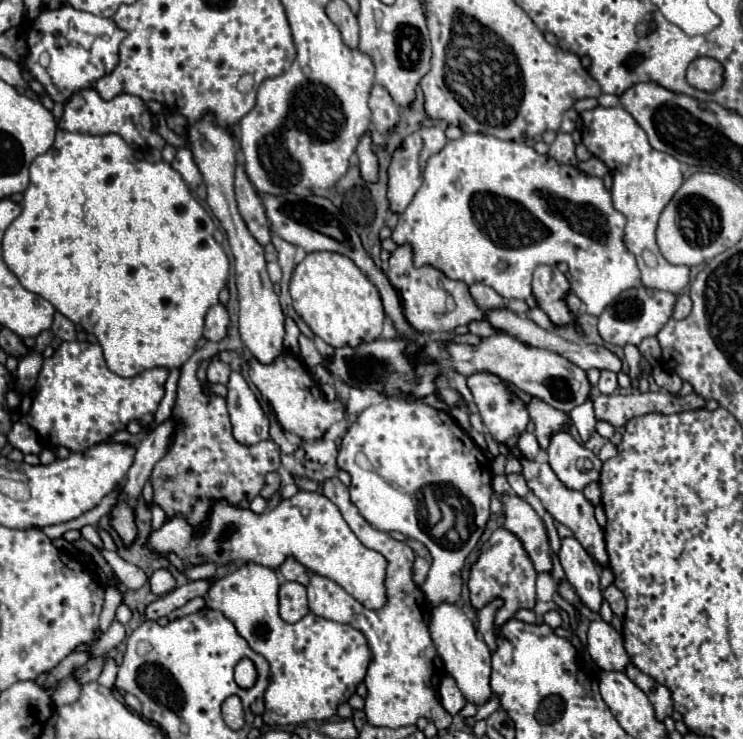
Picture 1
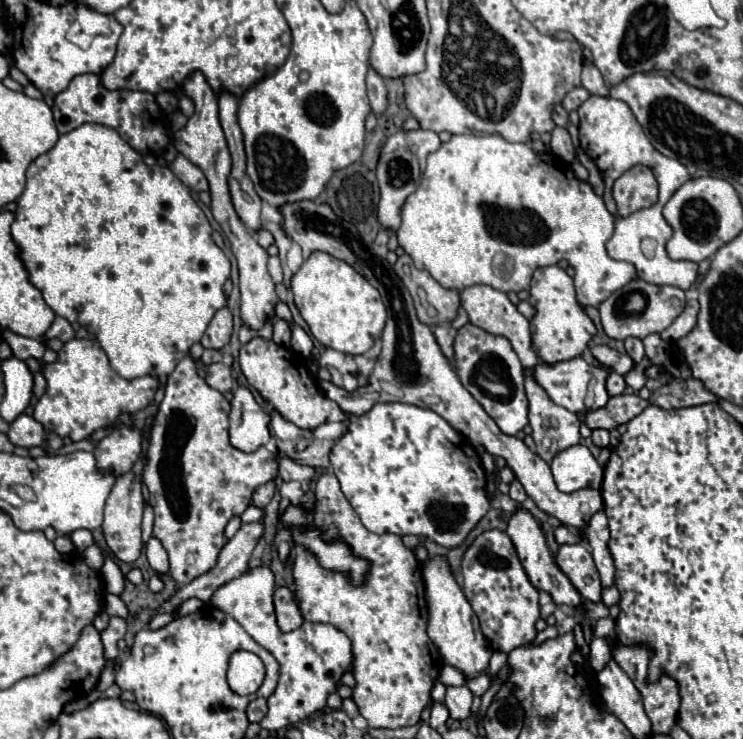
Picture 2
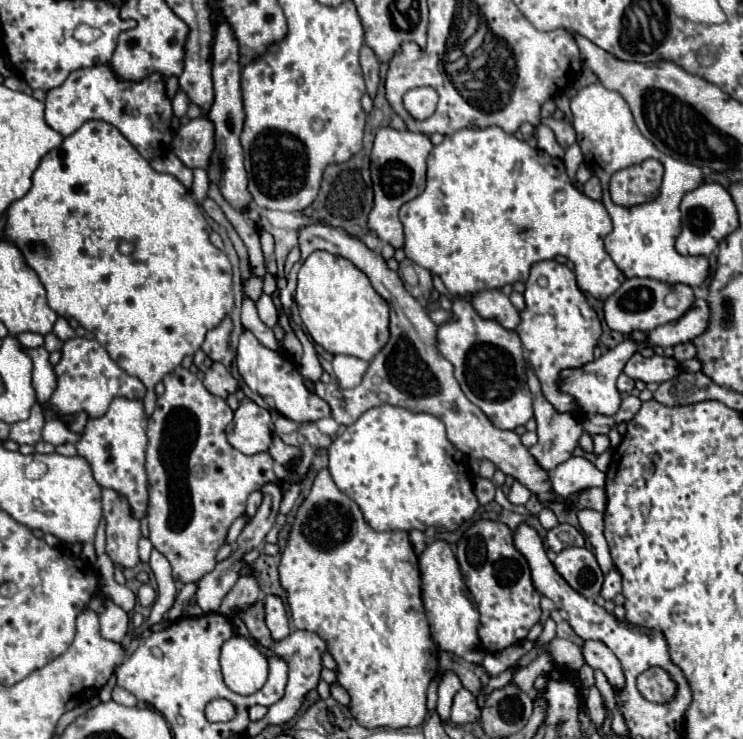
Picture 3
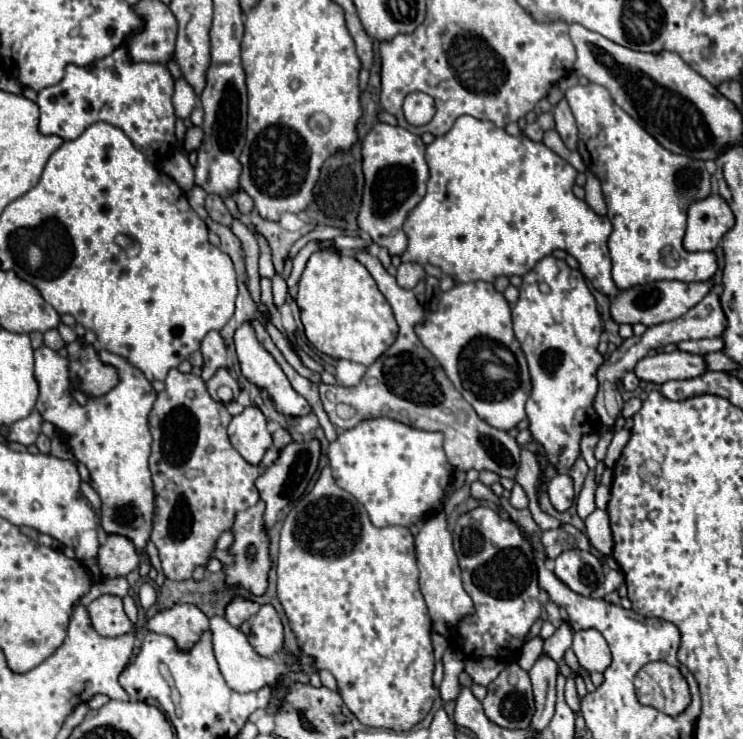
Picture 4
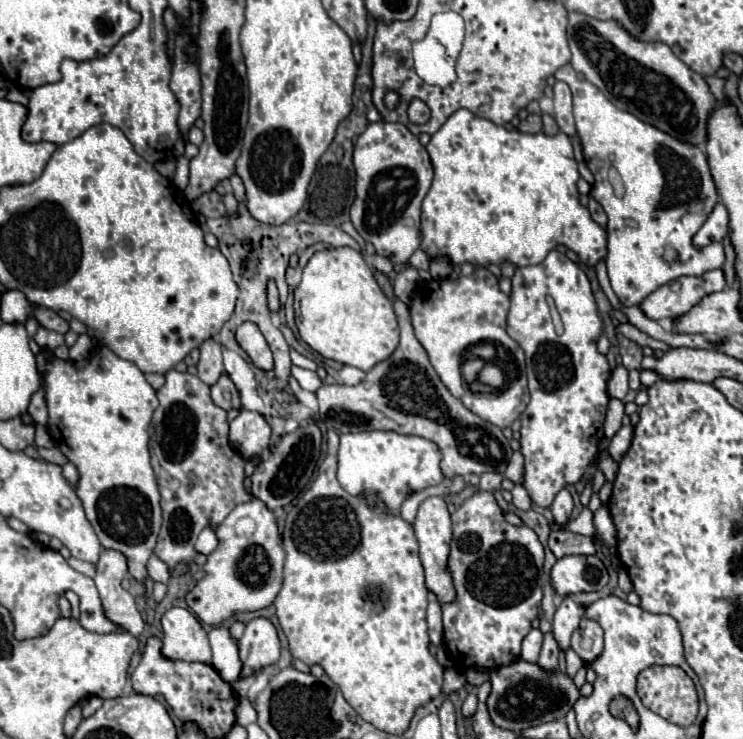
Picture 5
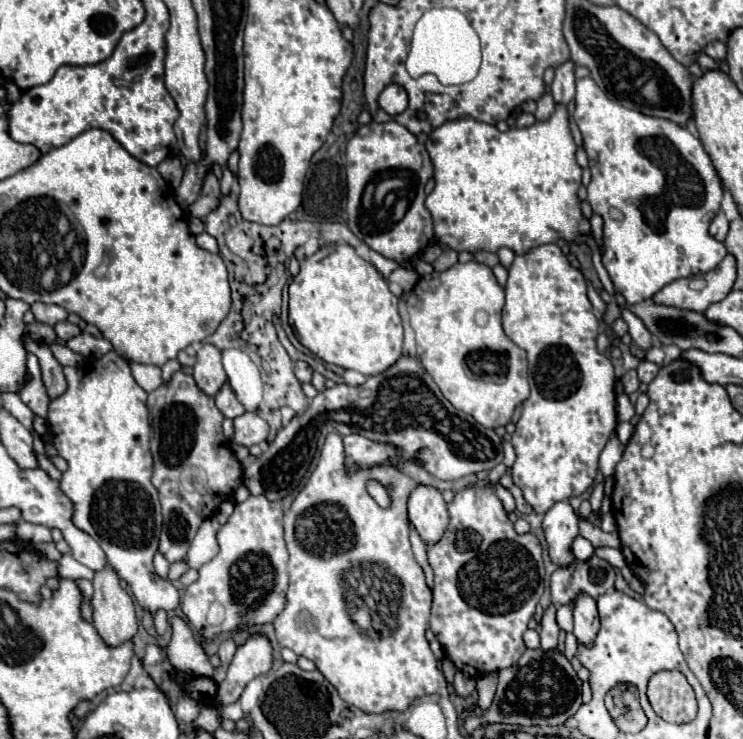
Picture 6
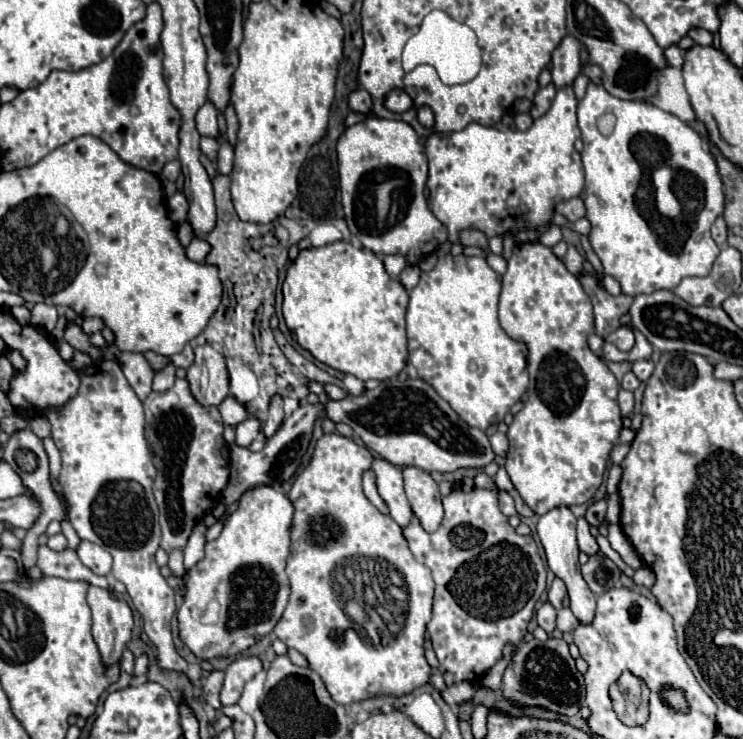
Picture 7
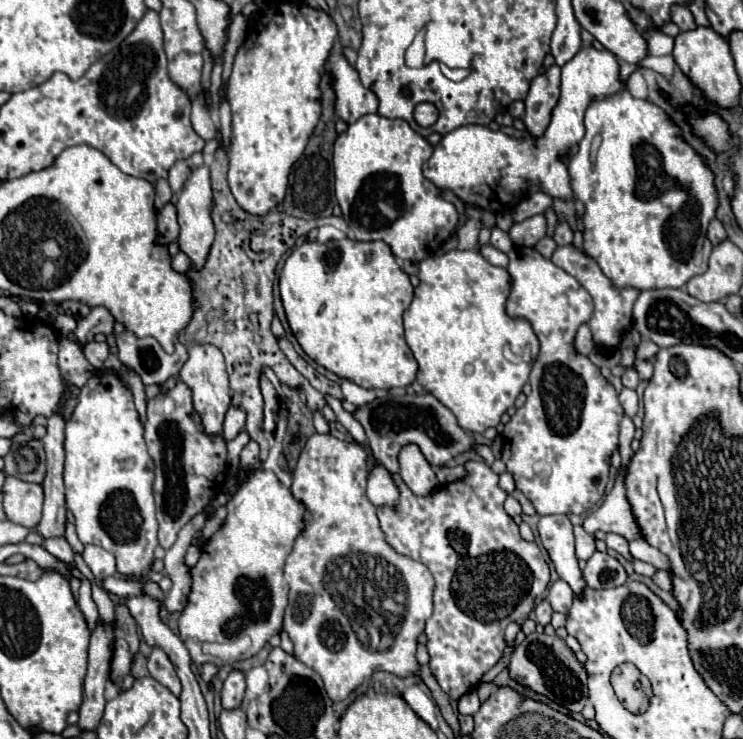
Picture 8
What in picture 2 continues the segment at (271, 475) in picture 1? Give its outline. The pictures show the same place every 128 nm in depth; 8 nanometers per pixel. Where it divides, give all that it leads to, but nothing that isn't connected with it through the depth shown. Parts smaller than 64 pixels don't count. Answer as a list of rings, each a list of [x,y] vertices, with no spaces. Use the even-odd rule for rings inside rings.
[[[270,480],[268,484],[262,484],[260,488],[256,488],[256,492],[252,496],[252,504],[254,506],[266,506],[272,500],[274,490],[276,490],[276,482],[274,480]]]

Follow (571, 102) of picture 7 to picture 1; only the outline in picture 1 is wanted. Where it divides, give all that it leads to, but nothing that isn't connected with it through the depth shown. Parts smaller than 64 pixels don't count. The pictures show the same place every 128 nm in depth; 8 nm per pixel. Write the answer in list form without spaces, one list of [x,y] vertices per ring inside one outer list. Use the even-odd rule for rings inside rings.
[[[464,134],[458,140],[450,140],[438,154],[430,156],[424,168],[424,182],[420,186],[420,190],[414,194],[414,200],[408,204],[408,208],[400,214],[398,224],[392,232],[392,240],[396,244],[410,244],[414,250],[414,264],[416,268],[420,268],[422,264],[434,266],[438,270],[442,270],[448,278],[452,280],[462,280],[466,284],[474,284],[474,282],[482,282],[490,288],[494,288],[502,298],[520,298],[526,300],[532,294],[532,272],[536,266],[540,264],[558,264],[558,262],[566,262],[570,268],[570,276],[572,276],[572,288],[576,292],[576,296],[584,302],[586,312],[592,316],[600,316],[600,312],[616,298],[620,296],[620,292],[628,290],[628,288],[638,288],[642,286],[640,282],[640,270],[636,266],[636,258],[632,254],[628,254],[628,248],[624,244],[624,224],[626,218],[624,214],[616,212],[616,208],[612,206],[612,196],[606,190],[602,178],[596,176],[588,176],[584,172],[580,172],[576,166],[564,166],[558,164],[554,158],[550,156],[540,156],[532,146],[524,144],[524,142],[504,142],[500,138],[494,136],[486,136],[486,134]],[[490,194],[494,196],[502,196],[506,200],[490,200]]]

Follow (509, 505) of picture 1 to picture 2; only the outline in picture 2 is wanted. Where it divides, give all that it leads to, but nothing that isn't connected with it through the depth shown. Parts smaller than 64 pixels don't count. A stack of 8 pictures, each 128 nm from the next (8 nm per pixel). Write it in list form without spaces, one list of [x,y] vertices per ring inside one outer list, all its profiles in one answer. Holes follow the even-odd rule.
[[[516,508],[516,512],[510,516],[510,522],[508,522],[508,528],[506,528],[506,534],[512,538],[514,546],[516,546],[516,552],[520,556],[520,562],[530,578],[530,582],[538,588],[538,590],[546,590],[548,594],[552,594],[554,602],[556,604],[570,604],[570,606],[580,606],[580,594],[578,590],[572,586],[572,582],[564,576],[564,572],[560,572],[558,564],[552,560],[550,556],[550,550],[546,546],[546,538],[542,534],[542,528],[540,528],[540,522],[526,510],[526,508]]]

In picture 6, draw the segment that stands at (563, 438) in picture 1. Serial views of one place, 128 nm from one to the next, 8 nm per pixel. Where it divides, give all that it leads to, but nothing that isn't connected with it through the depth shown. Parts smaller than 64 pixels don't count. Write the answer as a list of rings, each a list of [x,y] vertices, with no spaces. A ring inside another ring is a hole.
[[[556,502],[544,514],[544,534],[550,548],[550,556],[558,566],[568,566],[574,556],[570,552],[572,540],[578,536],[578,516],[572,506],[564,502]]]

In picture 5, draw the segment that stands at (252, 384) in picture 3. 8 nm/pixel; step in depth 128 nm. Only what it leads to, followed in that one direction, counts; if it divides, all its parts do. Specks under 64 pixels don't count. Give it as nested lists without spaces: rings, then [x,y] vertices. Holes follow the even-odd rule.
[[[244,322],[238,330],[236,330],[236,340],[240,344],[240,348],[250,356],[252,364],[260,370],[272,370],[274,368],[274,360],[272,360],[272,352],[262,336],[262,332],[256,328],[256,324],[252,322]]]

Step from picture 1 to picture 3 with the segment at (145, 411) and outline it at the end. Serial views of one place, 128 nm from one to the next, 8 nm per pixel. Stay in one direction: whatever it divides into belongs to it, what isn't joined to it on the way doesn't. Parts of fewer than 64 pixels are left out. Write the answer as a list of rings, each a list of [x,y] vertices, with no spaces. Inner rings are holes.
[[[66,340],[62,346],[62,360],[54,366],[54,372],[58,380],[48,406],[58,416],[74,416],[78,412],[86,412],[90,418],[100,418],[106,414],[110,402],[118,396],[130,400],[142,400],[146,396],[146,386],[138,378],[128,376],[96,340]]]

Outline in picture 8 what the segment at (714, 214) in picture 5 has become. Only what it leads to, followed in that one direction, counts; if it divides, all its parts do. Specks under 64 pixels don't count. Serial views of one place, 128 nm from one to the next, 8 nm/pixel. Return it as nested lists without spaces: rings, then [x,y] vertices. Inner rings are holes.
[[[712,220],[710,222],[710,226],[708,226],[708,238],[710,238],[710,242],[716,246],[716,244],[720,244],[724,238],[726,238],[726,230],[724,230],[724,226],[722,226],[722,222],[720,220]]]

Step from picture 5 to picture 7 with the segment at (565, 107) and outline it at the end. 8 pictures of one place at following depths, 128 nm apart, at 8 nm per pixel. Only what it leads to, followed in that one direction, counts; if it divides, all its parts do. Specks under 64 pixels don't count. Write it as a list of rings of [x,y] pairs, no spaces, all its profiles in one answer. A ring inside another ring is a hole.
[[[566,36],[562,44],[554,50],[550,72],[556,88],[572,86],[572,82],[580,74],[580,44],[576,38]]]

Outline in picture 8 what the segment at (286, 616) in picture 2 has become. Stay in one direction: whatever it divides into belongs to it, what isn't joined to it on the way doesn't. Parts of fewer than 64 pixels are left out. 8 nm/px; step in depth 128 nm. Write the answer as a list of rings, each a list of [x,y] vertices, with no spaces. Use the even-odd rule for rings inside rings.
[[[232,670],[228,674],[228,678],[224,680],[224,688],[222,688],[222,708],[226,708],[226,710],[240,708],[242,698],[244,698],[244,690],[246,690],[244,672],[242,670]]]

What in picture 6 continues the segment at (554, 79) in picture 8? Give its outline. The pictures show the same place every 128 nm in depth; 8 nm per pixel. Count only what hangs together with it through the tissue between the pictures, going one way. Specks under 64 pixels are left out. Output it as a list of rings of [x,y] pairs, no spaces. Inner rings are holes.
[[[544,94],[544,96],[538,100],[538,108],[536,108],[536,112],[534,112],[536,120],[548,120],[548,116],[552,116],[554,108],[556,108],[556,106],[554,106],[552,96],[550,96],[550,94]]]

